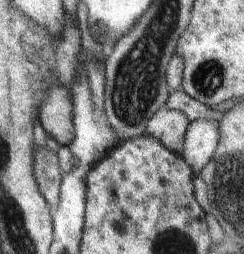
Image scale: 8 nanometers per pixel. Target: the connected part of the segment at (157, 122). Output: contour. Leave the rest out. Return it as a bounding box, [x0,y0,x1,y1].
[147,107,190,156]

